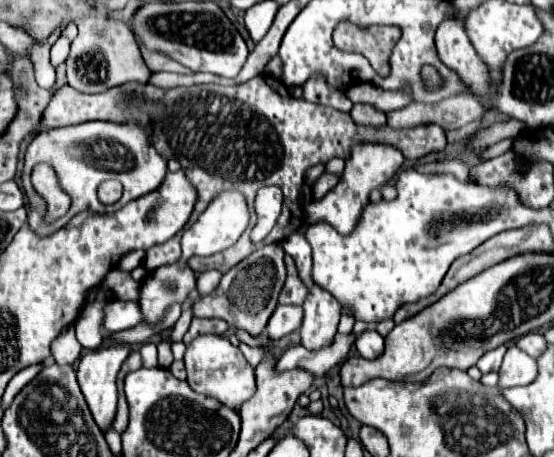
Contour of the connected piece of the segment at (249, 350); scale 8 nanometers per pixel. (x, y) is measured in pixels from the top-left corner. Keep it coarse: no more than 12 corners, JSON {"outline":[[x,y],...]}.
{"outline":[[239,343],[241,353],[253,367],[265,357],[263,349]]}

